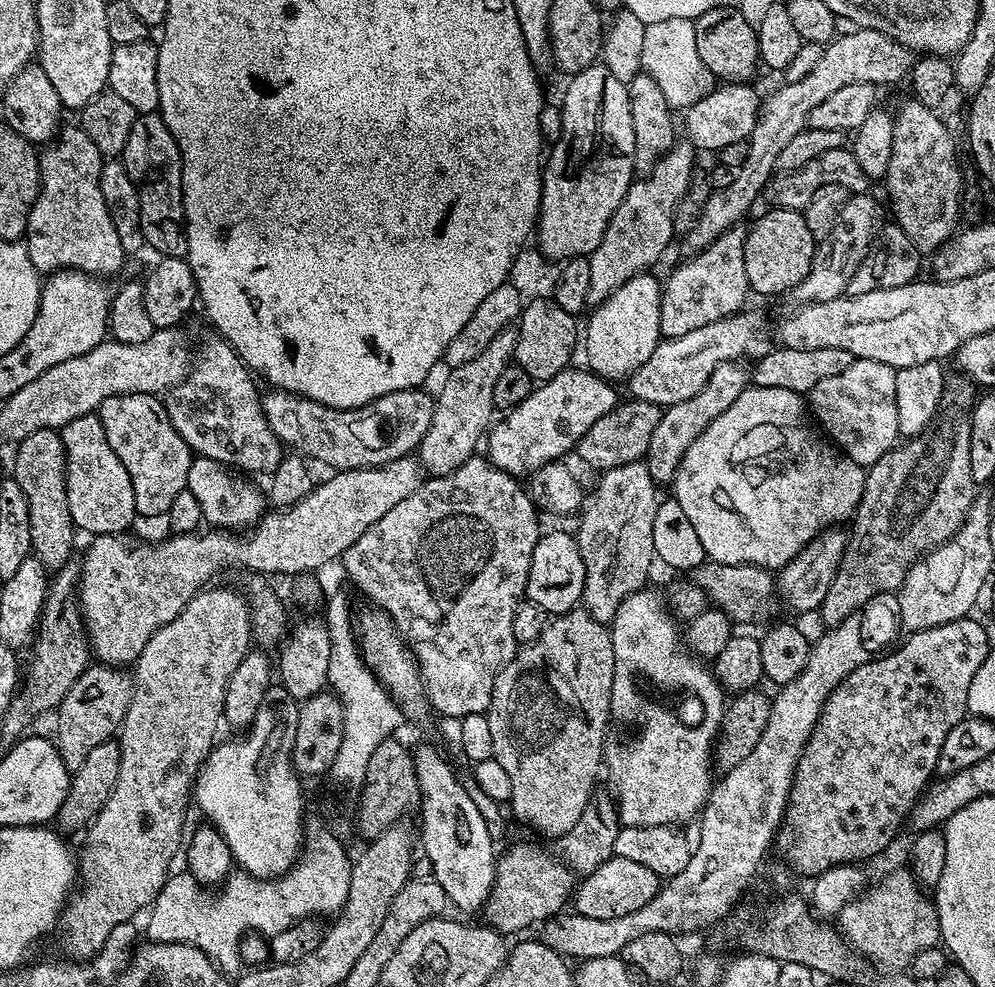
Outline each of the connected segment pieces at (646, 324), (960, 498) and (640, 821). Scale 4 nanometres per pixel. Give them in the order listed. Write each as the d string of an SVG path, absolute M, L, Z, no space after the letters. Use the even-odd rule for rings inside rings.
M641 274L630 278L630 282L622 282L622 286L618 290L614 290L614 294L610 294L610 298L606 298L601 304L595 305L591 309L592 317L588 320L588 329L582 332L582 356L586 361L587 367L595 372L602 380L609 382L627 381L634 370L638 370L638 366L642 366L642 362L646 362L650 358L650 354L654 354L654 350L660 345L662 339L660 335L660 306L662 303L662 284L658 279L655 280L652 274Z
M955 375L945 379L940 409L924 430L897 443L867 469L864 493L850 520L852 528L848 532L848 545L834 574L834 582L830 582L830 590L826 590L826 598L818 609L818 616L825 620L825 625L831 626L847 616L857 615L876 594L895 593L912 565L924 553L944 544L960 529L970 506L976 501L978 486L970 474L970 422L972 405L978 399L978 388L967 376Z
M645 586L643 588L639 588L637 592L627 596L622 602L622 606L618 606L618 614L614 614L614 618L612 619L610 625L610 631L612 634L612 645L614 646L614 682L612 683L612 716L614 717L615 723L617 720L617 722L620 724L633 724L633 726L636 727L636 737L634 737L633 740L630 741L629 744L625 746L624 752L609 751L606 756L606 776L608 772L608 784L610 787L612 787L613 794L616 795L616 812L618 815L620 815L620 820L621 820L619 823L626 828L629 828L630 826L666 826L667 824L671 824L673 826L684 826L684 823L686 823L687 820L695 821L697 817L699 817L704 807L704 803L706 803L706 801L708 800L708 794L709 792L712 791L712 785L714 783L714 775L712 776L712 772L714 773L714 745L716 743L717 736L719 736L720 734L720 723L722 722L722 718L724 717L724 709L726 707L726 692L724 688L722 688L721 685L718 683L715 676L713 675L713 669L709 667L709 665L705 663L703 659L693 656L691 652L686 650L685 645L682 643L681 633L678 631L678 628L676 632L676 627L678 627L677 621L673 619L673 617L666 611L665 597L661 595L661 593L659 596L659 594L656 593L654 589L652 589L652 586ZM695 688L696 688L696 720L683 720L683 718L680 717L679 714L676 712L680 712L683 710L684 703L686 703L688 700L688 692L694 691Z

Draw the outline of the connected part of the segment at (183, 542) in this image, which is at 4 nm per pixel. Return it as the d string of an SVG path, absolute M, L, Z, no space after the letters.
M415 455L403 456L394 462L386 462L377 468L345 468L343 470L336 470L329 476L332 477L329 480L322 481L321 484L319 481L313 487L312 492L306 494L306 498L302 498L297 504L289 504L287 508L279 510L265 511L260 521L250 530L242 532L204 530L199 534L194 532L172 534L169 535L169 540L164 540L161 544L139 544L136 540L127 540L129 537L124 534L95 537L94 543L96 545L85 554L84 560L82 559L82 563L80 564L80 582L78 585L80 615L84 621L84 630L88 633L88 647L91 655L101 664L110 664L113 666L135 665L137 658L142 654L142 650L146 650L146 642L150 642L150 638L154 638L154 634L158 630L162 630L162 626L174 622L174 618L178 618L178 614L182 614L185 606L196 597L197 592L201 591L211 581L208 579L219 568L249 568L247 571L252 574L281 572L282 575L288 576L287 578L295 578L301 574L315 573L317 571L315 568L324 568L331 560L339 561L343 557L344 552L350 550L350 546L354 546L354 542L358 542L358 538L362 538L362 534L366 534L366 530L370 530L370 526L374 526L374 522L378 522L378 518L382 518L389 510L394 510L394 506L398 506L398 502L402 502L402 498L410 498L410 494L414 494L414 490L418 490L426 479L425 473L420 467L419 459Z

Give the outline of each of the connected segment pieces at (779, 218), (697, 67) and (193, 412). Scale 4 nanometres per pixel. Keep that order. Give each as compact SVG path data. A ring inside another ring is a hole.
M769 207L765 216L760 216L747 229L748 237L744 243L746 250L746 278L749 289L760 296L780 296L783 292L791 293L810 274L810 266L814 262L817 240L810 234L810 226L806 226L803 211L795 208Z
M673 18L645 26L641 69L662 89L669 108L686 110L706 92L711 91L714 78L698 56L695 21Z
M213 338L204 348L204 353L199 353L194 367L180 384L170 389L166 396L168 417L178 430L178 434L185 440L196 456L216 459L232 470L239 470L244 474L252 472L272 473L278 465L282 455L280 439L266 422L264 401L261 389L256 389L257 381L247 364L241 360L240 355L231 346L219 338Z

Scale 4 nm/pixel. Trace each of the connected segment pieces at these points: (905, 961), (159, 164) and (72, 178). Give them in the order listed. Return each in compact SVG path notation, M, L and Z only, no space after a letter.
M907 867L886 873L873 888L865 887L856 899L842 906L838 928L857 953L865 952L873 965L885 964L888 970L907 969L922 950L941 943L936 905Z
M159 111L137 115L134 126L130 126L130 138L122 157L126 170L138 190L140 217L144 243L149 249L160 252L161 257L188 255L188 230L184 222L184 191L180 151L164 125Z
M79 126L61 127L54 143L39 157L40 193L30 210L26 233L30 262L42 274L71 270L112 278L123 266L126 254L106 210L106 198L102 198L100 175L105 157Z

